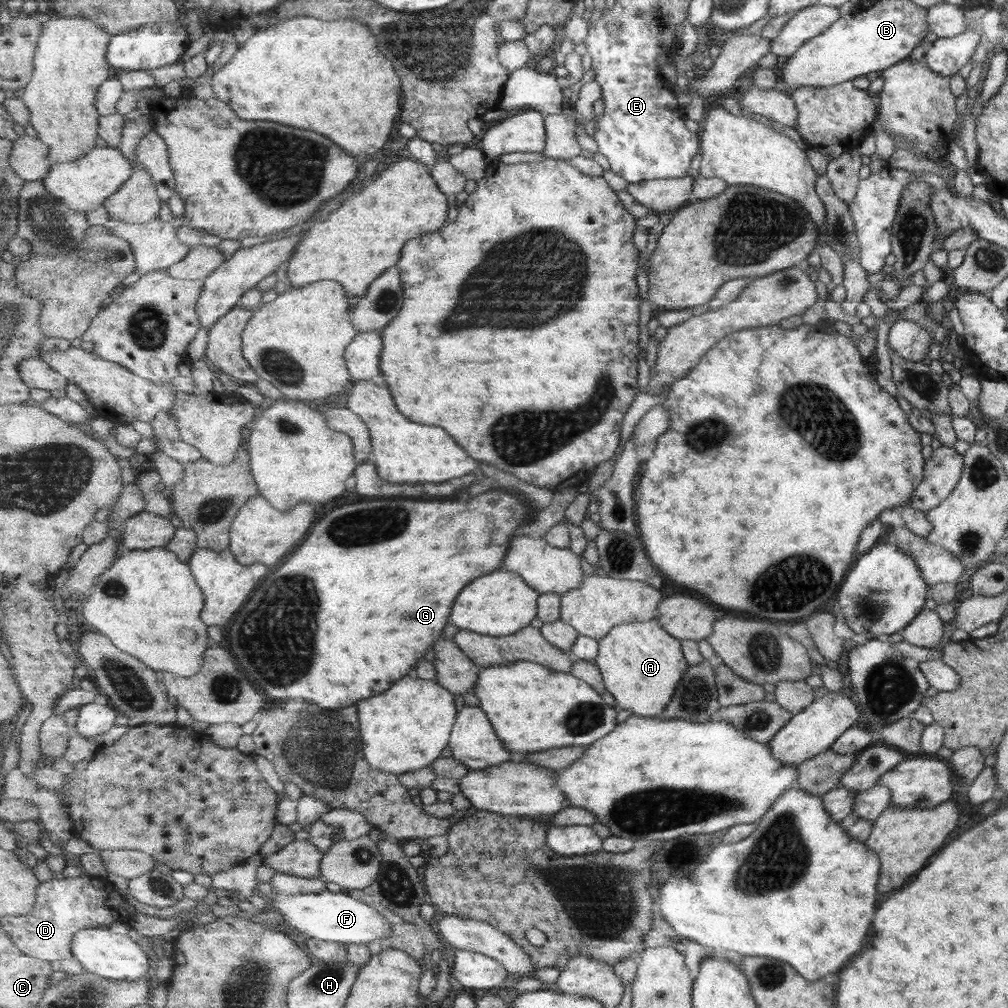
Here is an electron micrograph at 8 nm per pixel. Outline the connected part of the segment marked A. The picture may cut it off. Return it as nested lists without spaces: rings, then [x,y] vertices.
[[[659,620],[626,623],[615,626],[607,637],[599,641],[598,657],[593,660],[600,668],[606,689],[614,697],[617,709],[628,710],[637,716],[661,716],[676,693],[679,682],[688,671],[690,662],[682,650],[682,642],[663,629]]]

